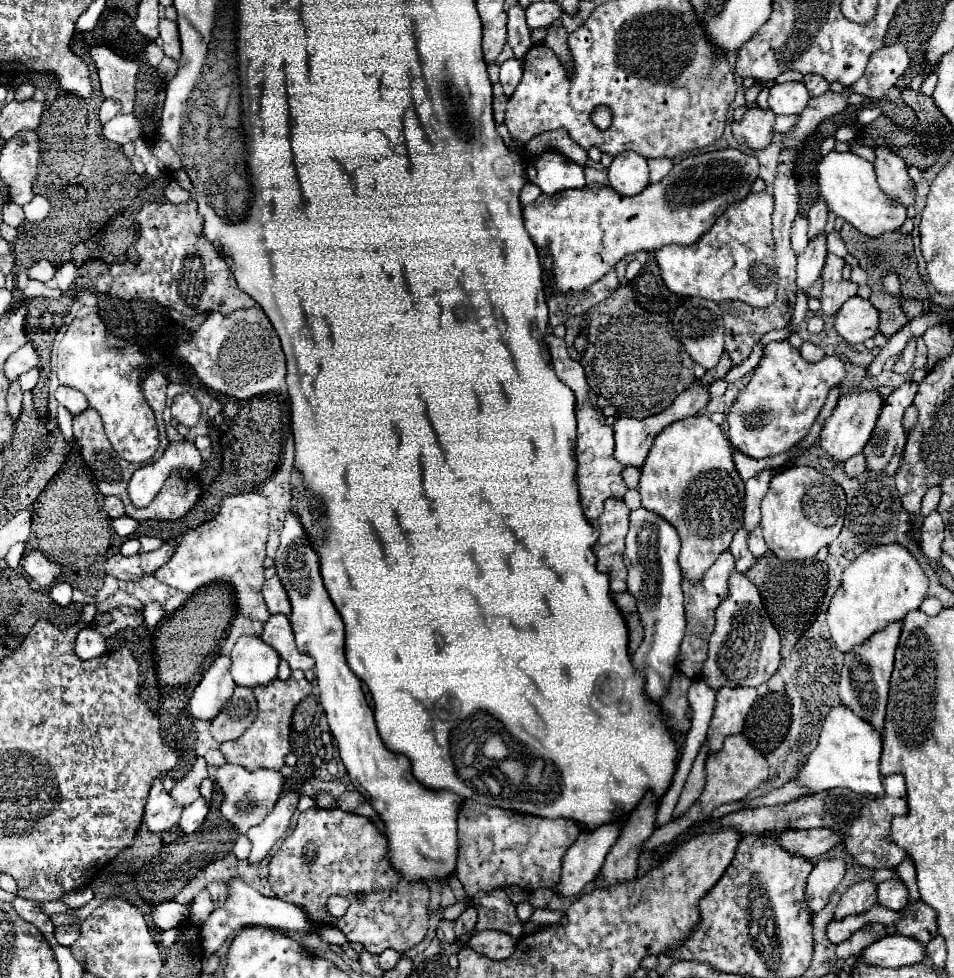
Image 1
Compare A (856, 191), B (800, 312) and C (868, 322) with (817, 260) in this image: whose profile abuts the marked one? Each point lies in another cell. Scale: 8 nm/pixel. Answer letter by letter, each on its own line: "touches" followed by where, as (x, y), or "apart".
A: apart
B: touches (803, 293)
C: apart

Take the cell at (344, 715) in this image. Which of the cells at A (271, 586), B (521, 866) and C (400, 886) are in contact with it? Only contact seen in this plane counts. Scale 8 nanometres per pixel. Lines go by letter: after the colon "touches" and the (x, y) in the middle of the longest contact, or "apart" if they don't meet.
A: touches (285, 593)
B: touches (457, 836)
C: touches (394, 865)

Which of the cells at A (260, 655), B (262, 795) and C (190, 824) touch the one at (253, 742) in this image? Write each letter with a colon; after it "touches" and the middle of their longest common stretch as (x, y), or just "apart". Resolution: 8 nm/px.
A: touches (265, 685)
B: touches (254, 769)
C: apart

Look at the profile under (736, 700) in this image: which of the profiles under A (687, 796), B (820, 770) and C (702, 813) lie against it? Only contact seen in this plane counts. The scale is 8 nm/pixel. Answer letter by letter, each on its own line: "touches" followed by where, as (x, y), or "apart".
A: touches (707, 747)
B: apart
C: touches (723, 742)

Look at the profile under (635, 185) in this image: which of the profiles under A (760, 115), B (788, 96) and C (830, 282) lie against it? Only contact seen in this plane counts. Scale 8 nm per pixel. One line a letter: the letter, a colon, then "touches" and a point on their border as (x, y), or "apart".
A: apart
B: apart
C: apart

